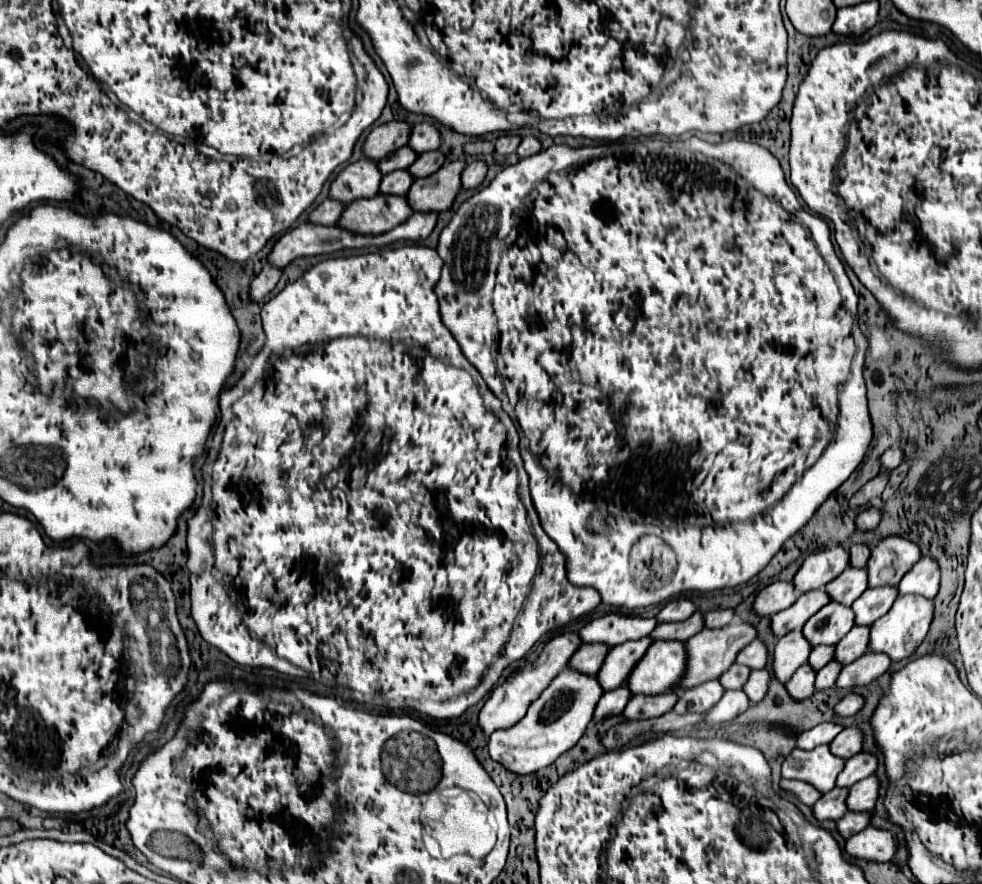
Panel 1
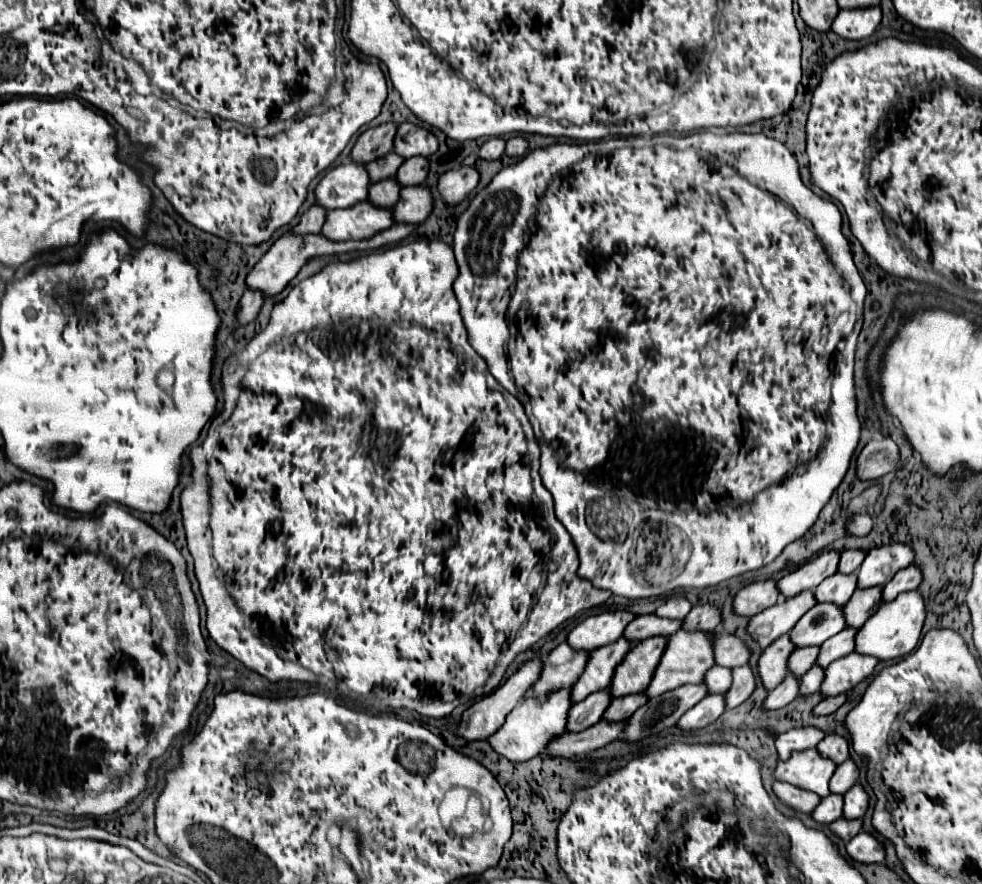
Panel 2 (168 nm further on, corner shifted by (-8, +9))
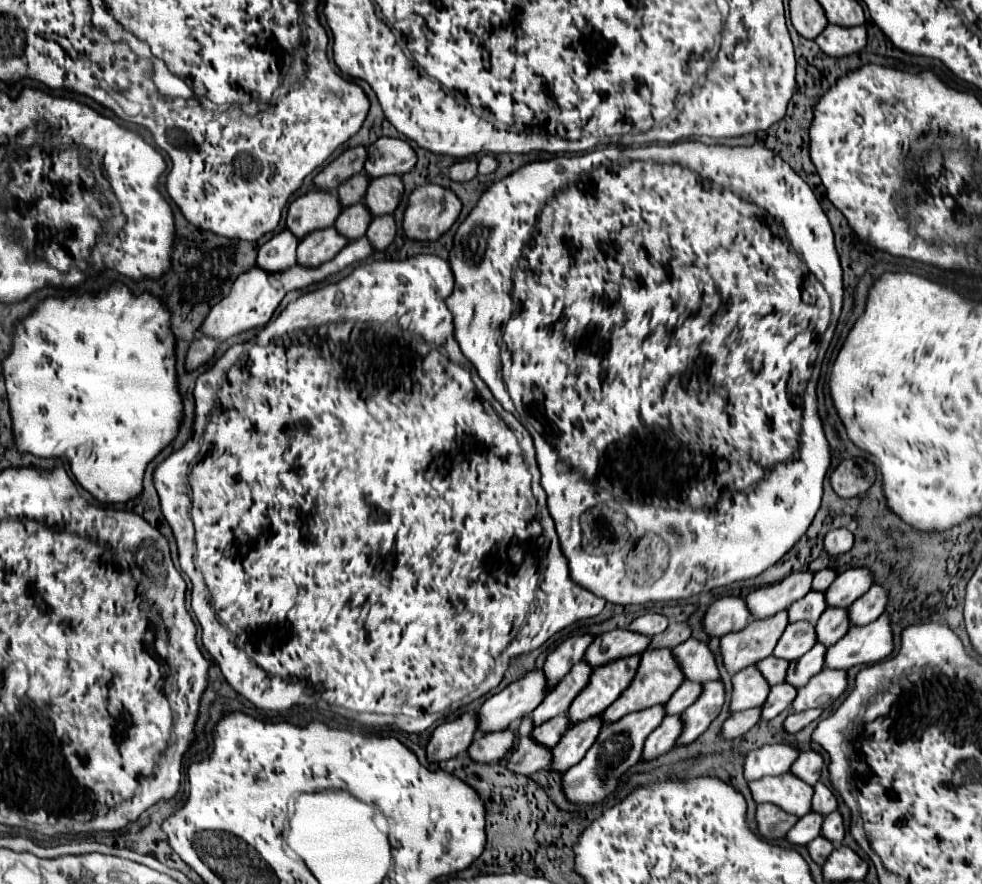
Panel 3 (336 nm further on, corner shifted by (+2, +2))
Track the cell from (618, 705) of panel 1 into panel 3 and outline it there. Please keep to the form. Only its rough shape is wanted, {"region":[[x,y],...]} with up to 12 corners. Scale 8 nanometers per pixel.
{"region":[[559,715],[535,727],[531,739],[543,747],[555,747],[569,729],[567,717]]}

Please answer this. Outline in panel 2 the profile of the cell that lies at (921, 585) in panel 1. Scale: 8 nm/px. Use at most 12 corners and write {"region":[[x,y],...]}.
{"region":[[917,564],[903,568],[883,586],[883,602],[901,592],[917,590],[923,582]]}

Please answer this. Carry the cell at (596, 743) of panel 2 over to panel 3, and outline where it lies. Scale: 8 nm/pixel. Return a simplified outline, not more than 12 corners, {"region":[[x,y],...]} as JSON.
{"region":[[521,737],[505,767],[519,775],[547,769],[547,747]]}

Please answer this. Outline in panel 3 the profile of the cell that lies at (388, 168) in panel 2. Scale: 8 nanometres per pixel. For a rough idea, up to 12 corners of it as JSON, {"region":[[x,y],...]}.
{"region":[[363,173],[347,179],[337,187],[341,207],[363,201],[369,179]]}

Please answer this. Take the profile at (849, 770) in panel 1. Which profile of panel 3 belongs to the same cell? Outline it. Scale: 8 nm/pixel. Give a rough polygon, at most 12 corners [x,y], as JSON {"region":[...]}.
{"region":[[817,783],[813,787],[811,811],[829,815],[837,809],[833,791]]}

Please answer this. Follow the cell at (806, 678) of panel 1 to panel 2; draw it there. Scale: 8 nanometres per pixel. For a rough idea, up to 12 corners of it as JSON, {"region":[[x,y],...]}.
{"region":[[799,676],[787,678],[765,700],[767,710],[783,708],[799,696]]}

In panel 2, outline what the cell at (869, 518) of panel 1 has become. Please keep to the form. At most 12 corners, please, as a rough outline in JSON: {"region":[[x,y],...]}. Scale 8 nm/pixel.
{"region":[[867,512],[851,516],[847,532],[867,536],[873,518]]}

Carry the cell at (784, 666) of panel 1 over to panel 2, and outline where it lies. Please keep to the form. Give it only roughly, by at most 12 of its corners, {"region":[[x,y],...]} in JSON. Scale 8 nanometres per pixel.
{"region":[[781,636],[759,658],[759,676],[773,690],[789,674],[797,646]]}

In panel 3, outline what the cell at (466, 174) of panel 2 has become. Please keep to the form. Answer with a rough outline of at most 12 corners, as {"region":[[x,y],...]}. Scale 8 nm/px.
{"region":[[439,185],[417,187],[403,235],[435,241],[451,229],[461,201]]}

